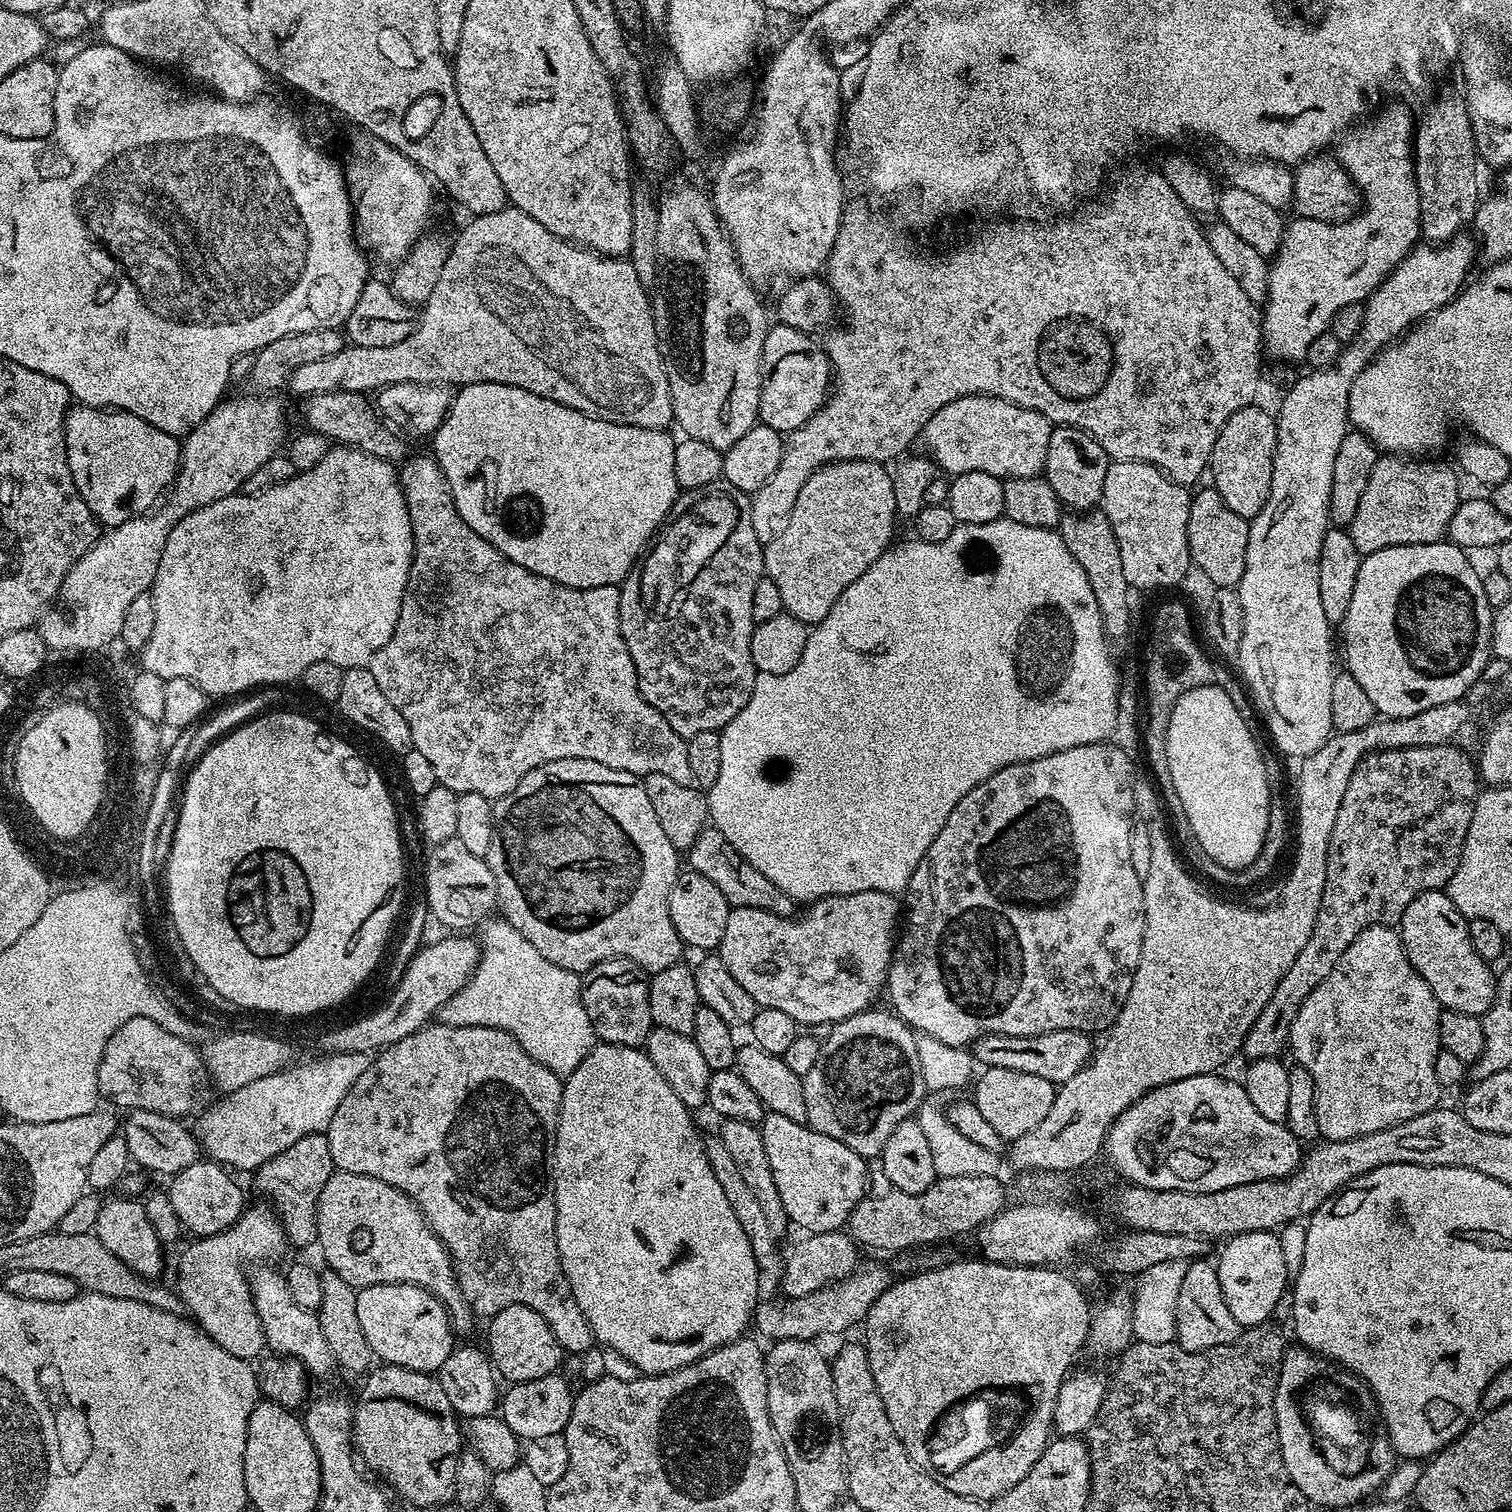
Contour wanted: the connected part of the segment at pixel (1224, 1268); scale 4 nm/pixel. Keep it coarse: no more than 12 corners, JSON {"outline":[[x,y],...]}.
{"outline":[[1275,1231],[1233,1236],[1215,1261],[1241,1329],[1272,1320],[1290,1277]]}

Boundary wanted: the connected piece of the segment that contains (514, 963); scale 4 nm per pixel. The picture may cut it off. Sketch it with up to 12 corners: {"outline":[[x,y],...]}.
{"outline":[[503,918],[439,1023],[506,1030],[567,1078],[598,1043],[581,977]]}

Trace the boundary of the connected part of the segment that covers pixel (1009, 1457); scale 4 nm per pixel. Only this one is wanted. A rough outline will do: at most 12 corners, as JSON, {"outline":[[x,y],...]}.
{"outline":[[1052,1424],[1025,1425],[1013,1445],[978,1454],[942,1482],[997,1500],[1042,1458]]}

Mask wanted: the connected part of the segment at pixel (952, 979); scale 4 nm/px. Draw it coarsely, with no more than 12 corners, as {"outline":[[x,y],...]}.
{"outline":[[1132,760],[1006,766],[903,893],[886,996],[1100,1034],[1142,954]]}

